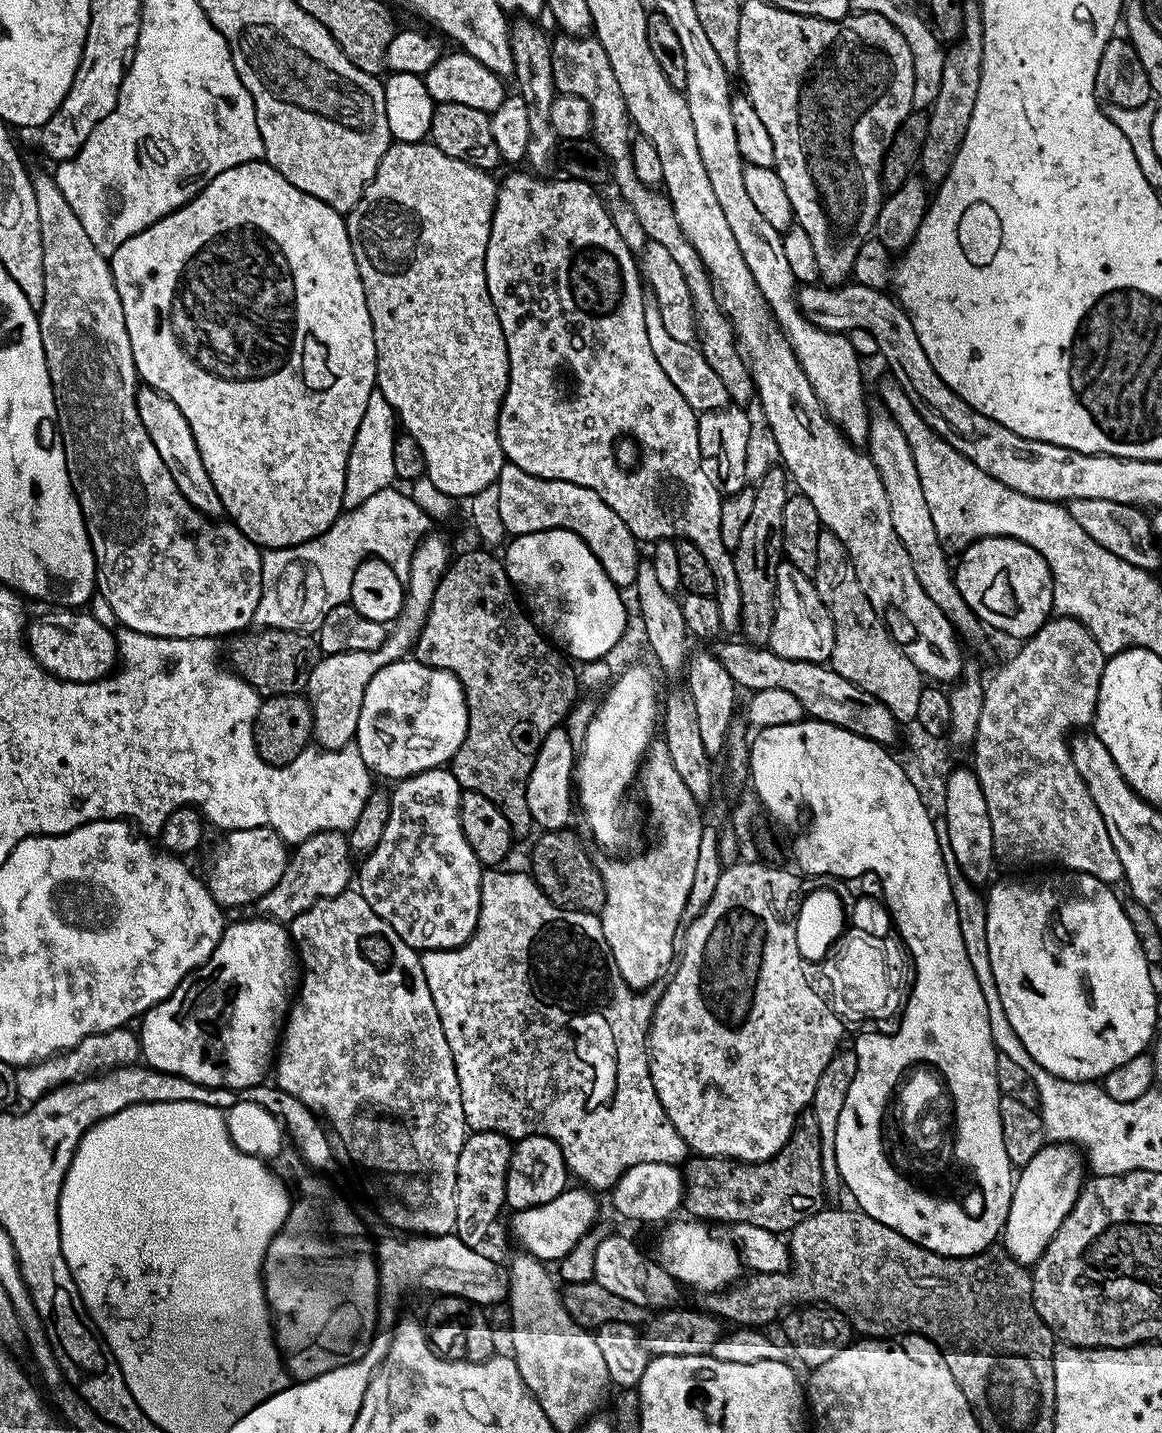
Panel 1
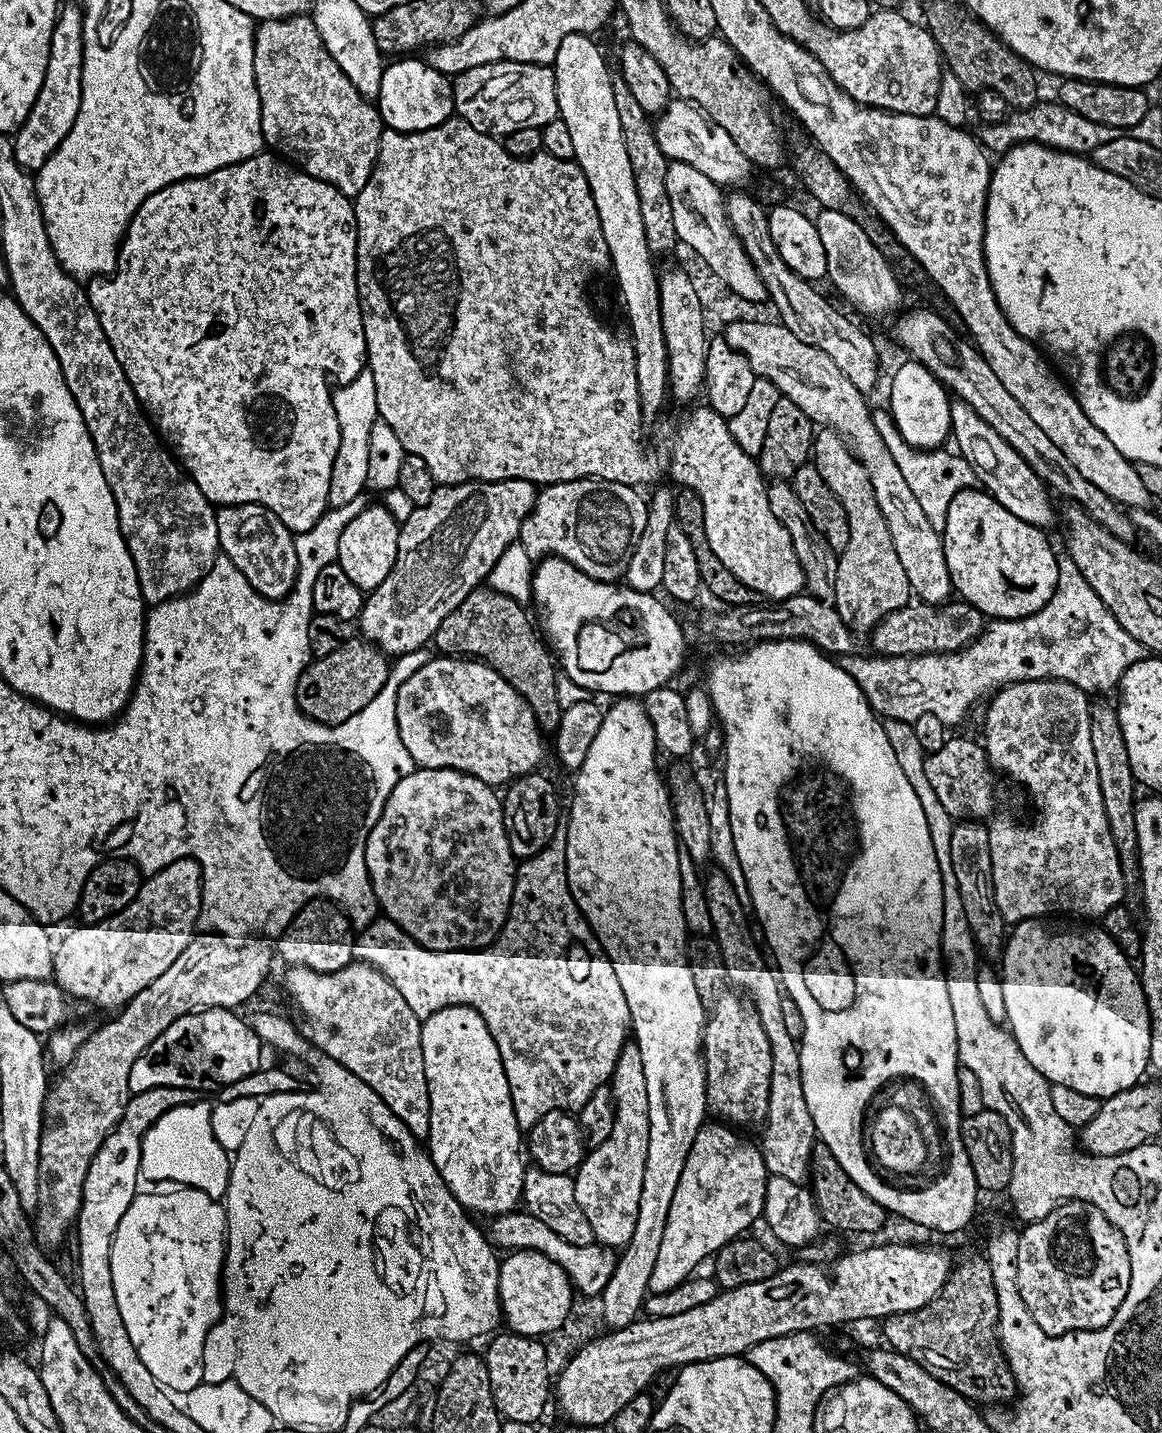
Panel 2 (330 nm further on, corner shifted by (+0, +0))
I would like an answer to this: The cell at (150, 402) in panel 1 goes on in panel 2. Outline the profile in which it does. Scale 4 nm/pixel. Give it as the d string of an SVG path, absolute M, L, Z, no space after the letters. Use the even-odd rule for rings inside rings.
M233 504L216 508L220 552L238 566L238 570L268 600L289 596L298 574L298 554L294 533L266 506Z

